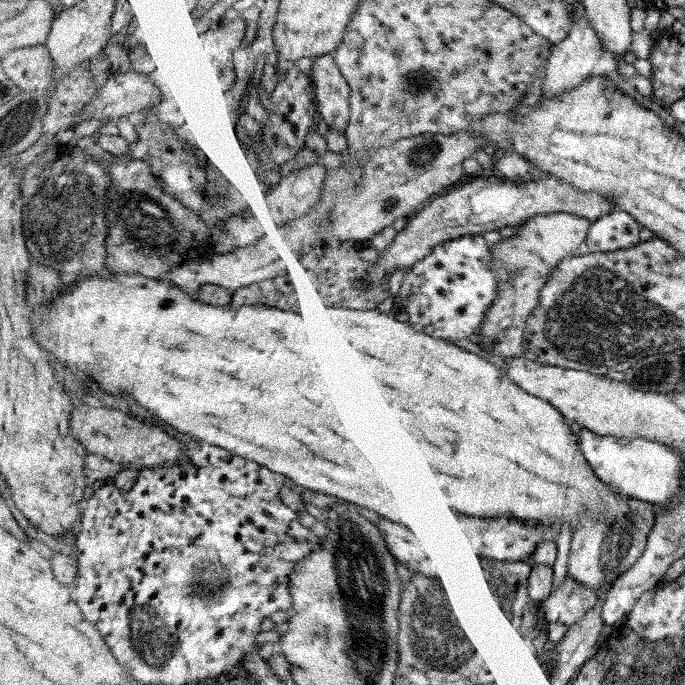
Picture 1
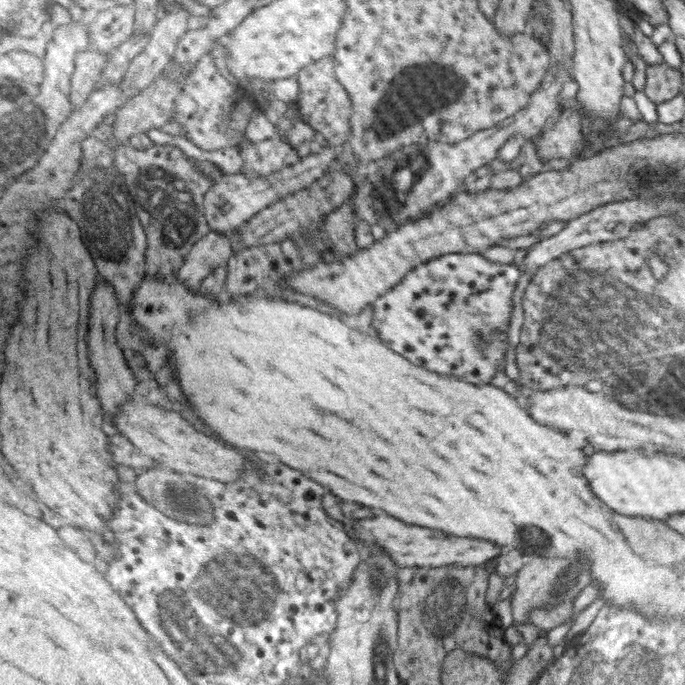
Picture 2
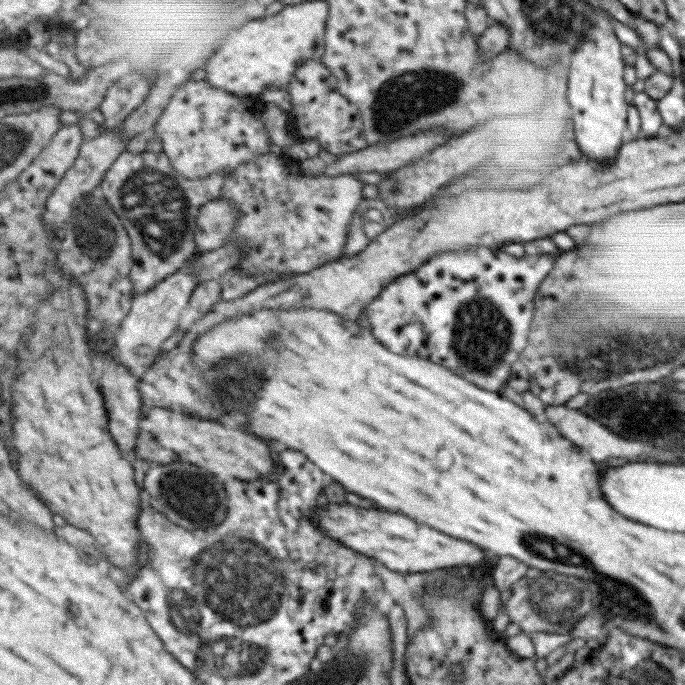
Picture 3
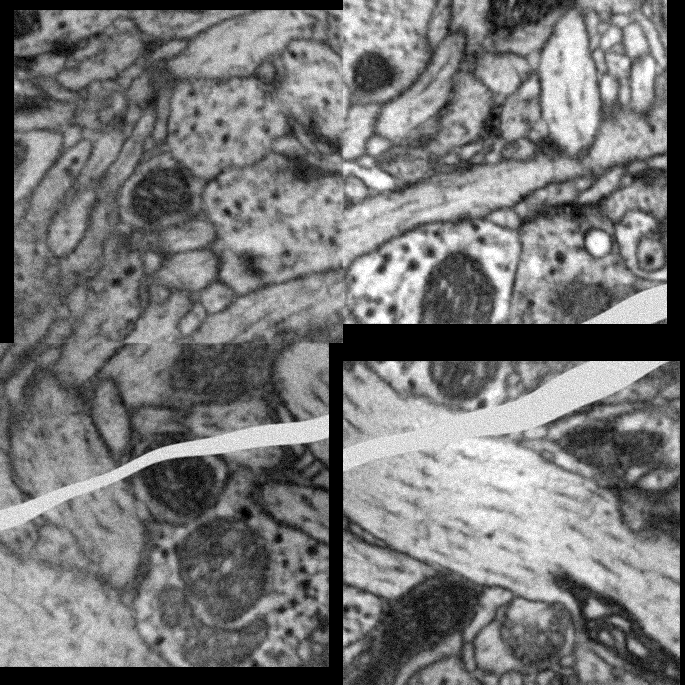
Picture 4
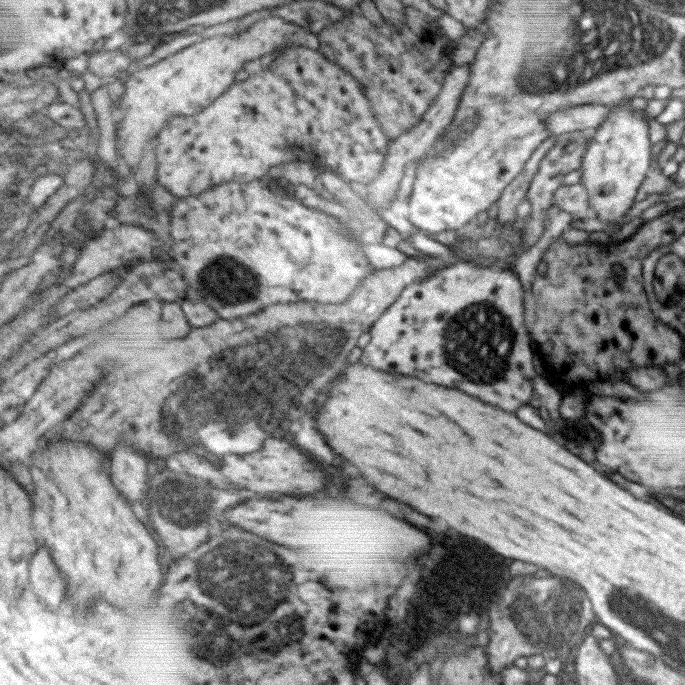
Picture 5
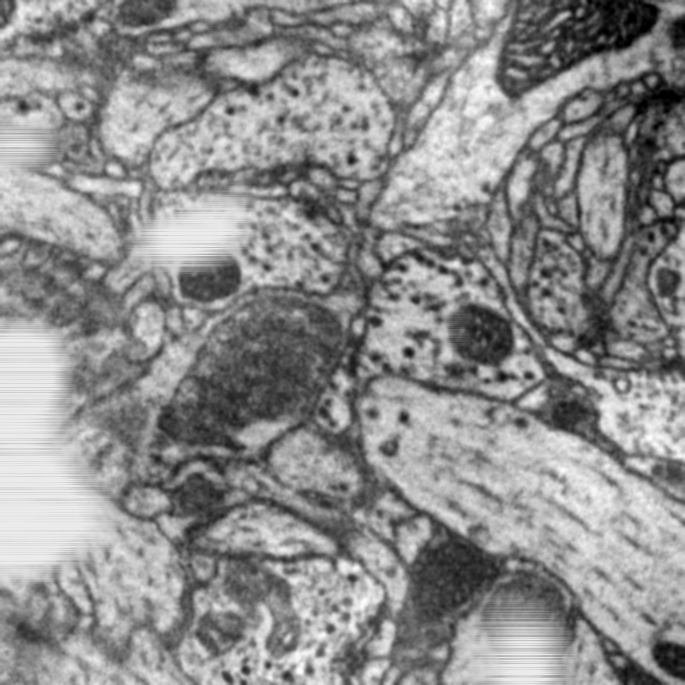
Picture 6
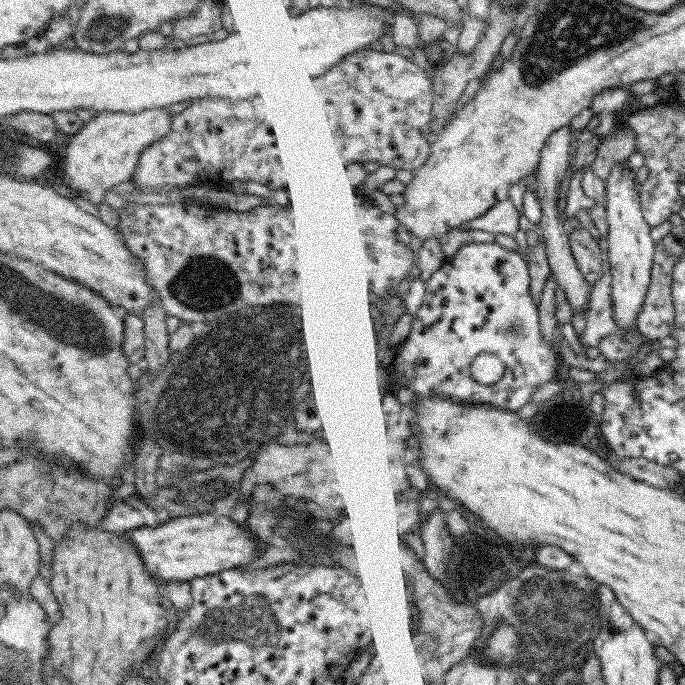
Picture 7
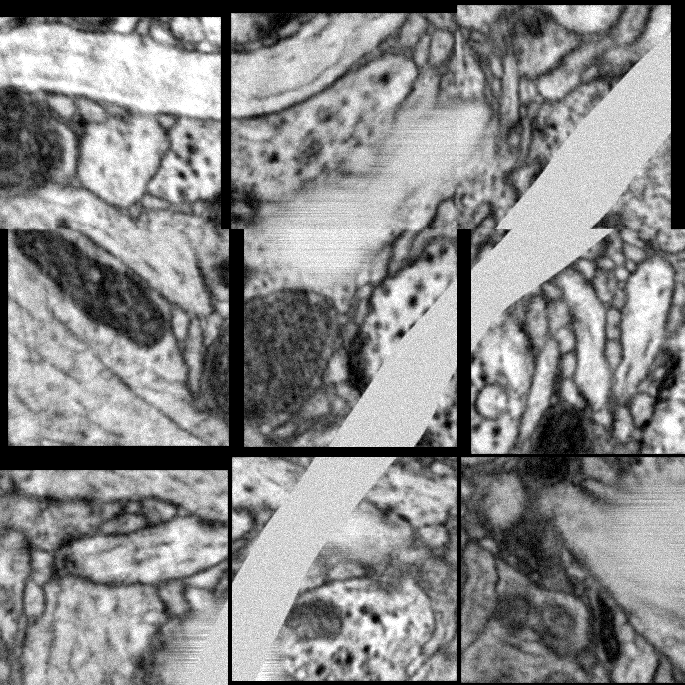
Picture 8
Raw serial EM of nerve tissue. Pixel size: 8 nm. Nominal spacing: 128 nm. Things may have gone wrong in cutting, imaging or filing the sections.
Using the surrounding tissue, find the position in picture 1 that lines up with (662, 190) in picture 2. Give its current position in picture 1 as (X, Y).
(682, 200)

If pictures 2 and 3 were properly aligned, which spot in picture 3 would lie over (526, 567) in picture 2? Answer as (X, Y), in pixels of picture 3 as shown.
(533, 571)

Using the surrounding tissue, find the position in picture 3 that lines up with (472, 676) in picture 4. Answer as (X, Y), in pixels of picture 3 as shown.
(485, 650)

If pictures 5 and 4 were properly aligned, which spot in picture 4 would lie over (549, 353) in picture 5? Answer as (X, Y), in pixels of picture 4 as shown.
(527, 310)

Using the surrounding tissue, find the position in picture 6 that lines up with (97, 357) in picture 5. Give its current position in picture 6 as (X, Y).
(101, 367)

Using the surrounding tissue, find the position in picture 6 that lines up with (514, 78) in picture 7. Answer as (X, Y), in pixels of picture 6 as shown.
(493, 84)

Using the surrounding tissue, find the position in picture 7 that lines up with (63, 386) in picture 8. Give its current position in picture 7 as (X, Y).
(27, 402)

